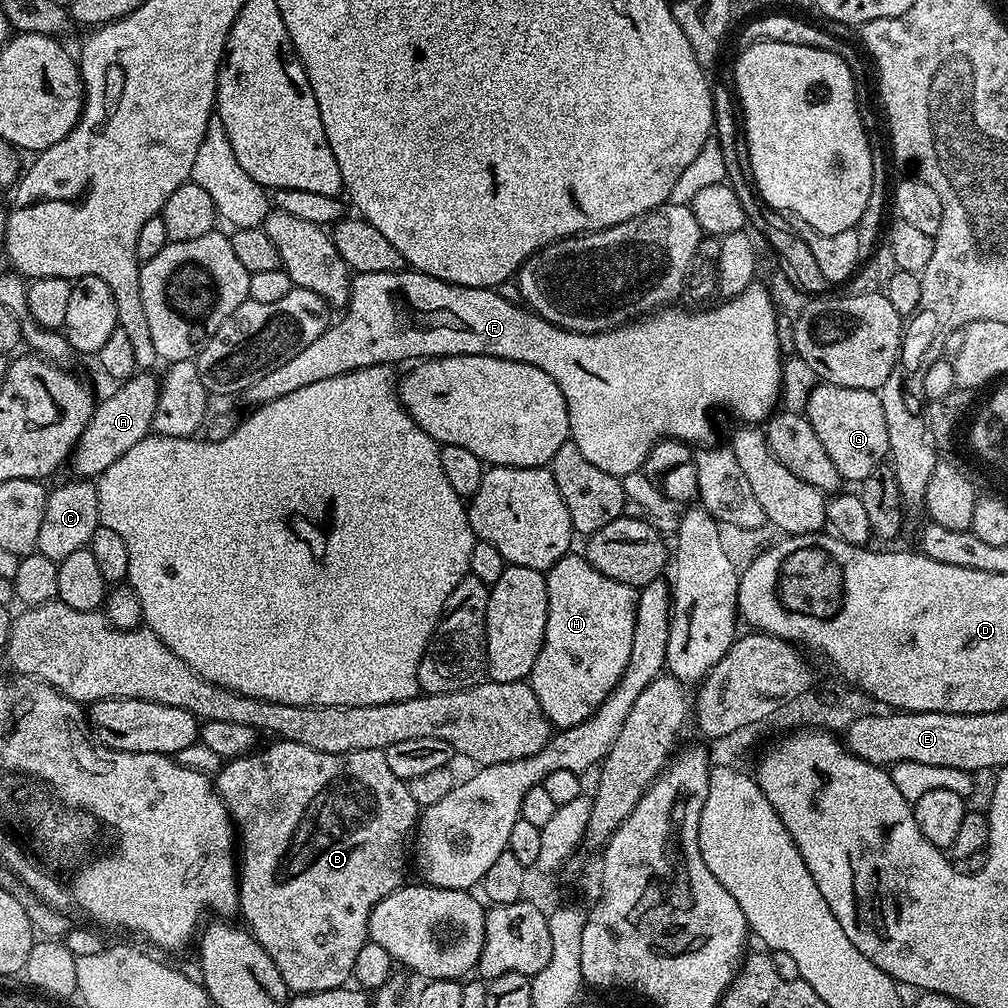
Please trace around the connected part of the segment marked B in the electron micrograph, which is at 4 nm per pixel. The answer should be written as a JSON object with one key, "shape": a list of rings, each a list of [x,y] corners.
{"shape":[[[273,739],[272,744],[257,747],[246,756],[240,756],[236,760],[229,760],[221,767],[220,771],[214,777],[216,785],[216,793],[224,805],[228,808],[228,813],[232,815],[233,825],[238,833],[238,887],[240,890],[240,906],[239,915],[244,915],[243,923],[256,942],[262,946],[262,950],[266,950],[266,954],[270,954],[270,958],[274,962],[274,966],[278,966],[278,974],[282,974],[282,982],[286,982],[289,993],[307,994],[309,992],[325,992],[326,990],[334,990],[335,988],[343,988],[352,980],[352,971],[354,970],[354,958],[358,958],[358,950],[362,950],[364,944],[369,943],[368,938],[368,919],[374,910],[374,906],[378,906],[378,902],[382,902],[382,898],[386,898],[392,892],[397,892],[405,883],[404,877],[404,843],[409,843],[410,833],[415,829],[418,823],[418,809],[414,798],[410,798],[410,790],[407,783],[398,778],[398,774],[394,774],[394,770],[390,770],[390,766],[386,766],[386,758],[381,750],[358,750],[357,752],[347,752],[346,754],[322,754],[318,750],[310,750],[310,746],[302,746],[298,742],[290,742],[289,740]]]}

